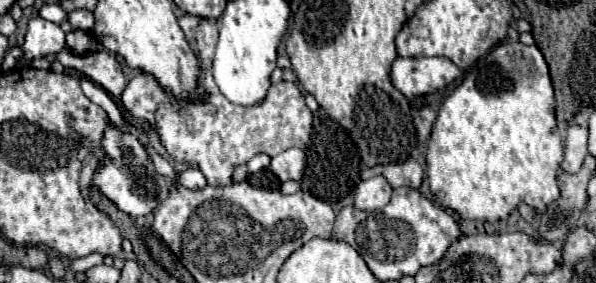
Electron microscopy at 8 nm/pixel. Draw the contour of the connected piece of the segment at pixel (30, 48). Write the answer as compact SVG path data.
M35 17L35 19L29 21L27 33L25 33L21 63L25 59L31 61L35 57L45 57L45 55L51 55L51 53L59 53L65 47L67 47L65 45L65 31L51 21Z

